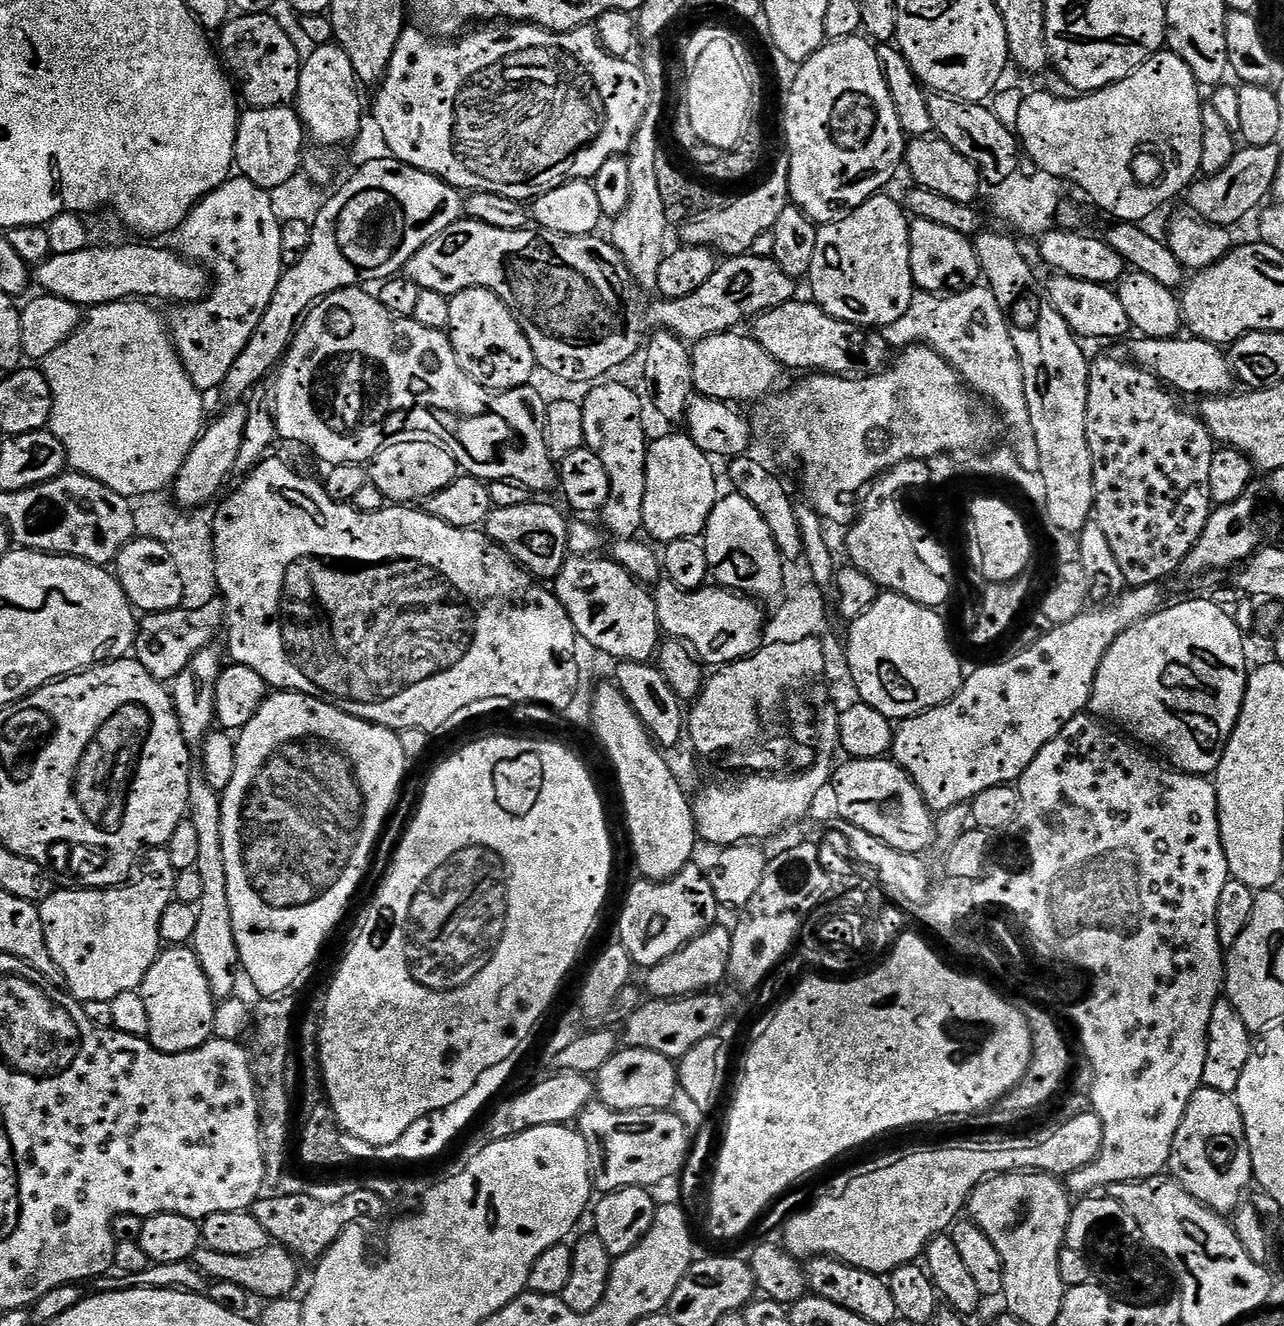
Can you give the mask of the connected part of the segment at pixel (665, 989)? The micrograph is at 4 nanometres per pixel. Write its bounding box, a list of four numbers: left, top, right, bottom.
[647,926,732,1000]

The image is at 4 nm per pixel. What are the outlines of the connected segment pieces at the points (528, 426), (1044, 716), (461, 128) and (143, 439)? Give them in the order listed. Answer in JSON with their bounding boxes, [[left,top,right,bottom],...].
[[274,287,558,494],[891,584,1165,814],[370,22,651,202],[42,298,206,497]]

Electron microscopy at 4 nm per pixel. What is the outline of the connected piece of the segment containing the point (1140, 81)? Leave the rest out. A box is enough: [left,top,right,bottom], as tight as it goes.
[1014,50,1202,222]

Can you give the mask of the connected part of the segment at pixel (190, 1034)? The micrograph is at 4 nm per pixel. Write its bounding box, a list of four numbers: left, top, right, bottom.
[138,947,218,1052]

